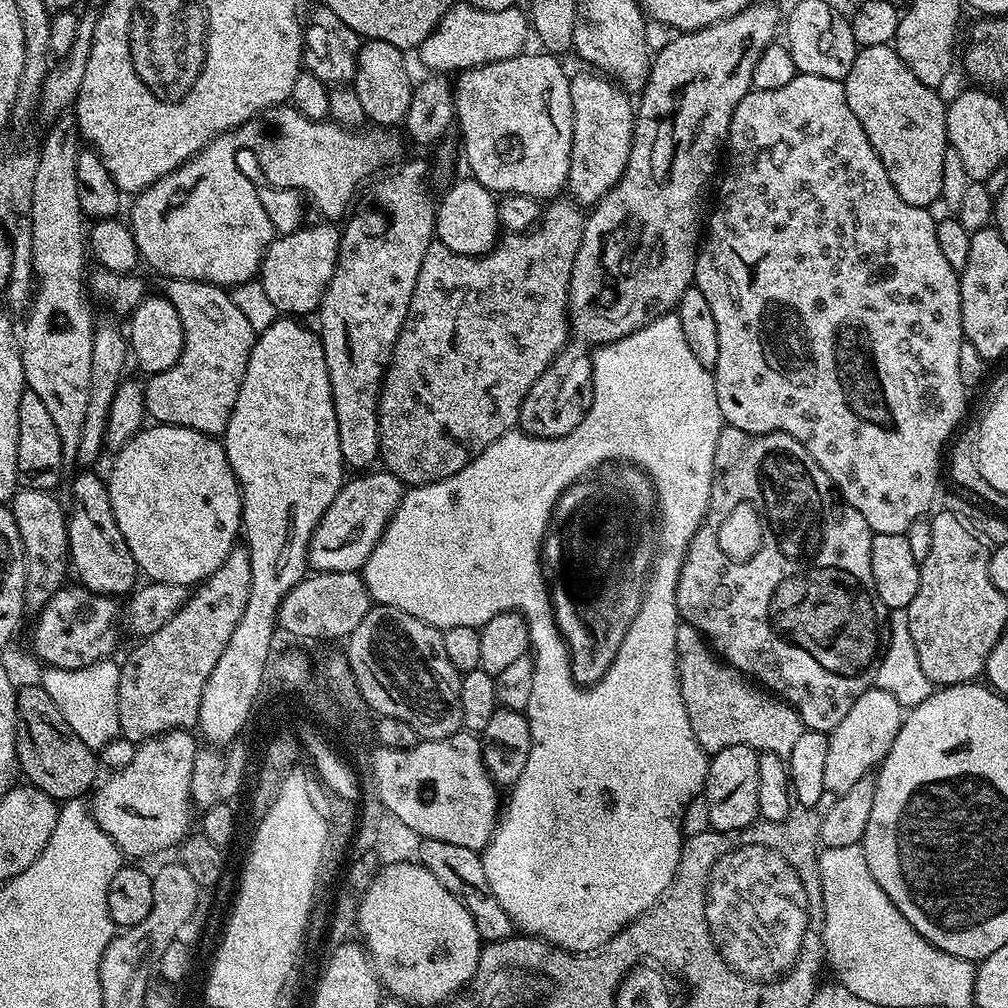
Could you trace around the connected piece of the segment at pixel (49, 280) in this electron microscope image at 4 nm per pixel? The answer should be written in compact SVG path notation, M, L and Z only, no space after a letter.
M61 114L47 125L48 133L44 136L44 145L38 148L36 158L36 169L34 170L34 190L32 191L32 270L34 273L34 295L30 301L30 307L27 309L28 321L25 322L24 328L19 333L20 353L22 354L22 370L24 371L24 383L27 391L38 394L42 398L42 403L50 414L55 428L58 429L58 438L62 438L65 457L72 458L76 455L78 438L82 435L82 421L86 419L86 402L90 398L90 370L92 369L92 343L94 342L94 319L92 320L92 308L88 305L90 301L90 292L86 287L86 272L84 276L84 256L86 260L86 217L82 206L78 202L78 154L82 147L82 137L80 127L76 125L75 115Z

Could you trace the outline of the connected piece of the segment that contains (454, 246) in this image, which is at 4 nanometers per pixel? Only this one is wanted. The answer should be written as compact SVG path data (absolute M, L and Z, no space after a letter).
M460 180L449 186L444 197L439 197L436 205L435 239L439 243L441 240L444 243L441 245L447 251L456 252L460 256L483 256L497 247L501 232L497 197L476 180Z

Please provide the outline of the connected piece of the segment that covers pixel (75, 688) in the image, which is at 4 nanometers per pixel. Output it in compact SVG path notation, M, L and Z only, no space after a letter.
M101 658L96 664L91 664L85 668L50 668L45 667L42 683L46 694L50 694L50 698L54 698L54 706L58 706L62 710L62 718L66 718L66 722L70 722L70 730L74 730L74 734L78 738L82 738L82 742L86 742L86 746L90 746L94 750L99 750L107 746L107 744L121 735L118 720L118 682L120 674L120 664L112 658Z

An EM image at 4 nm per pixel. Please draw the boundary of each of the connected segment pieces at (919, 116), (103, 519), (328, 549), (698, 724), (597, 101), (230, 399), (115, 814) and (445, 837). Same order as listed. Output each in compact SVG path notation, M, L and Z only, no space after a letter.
M886 44L860 48L854 58L854 66L850 66L850 74L844 76L842 83L846 102L850 102L850 110L854 110L858 122L862 122L862 130L866 130L870 146L874 146L882 166L886 166L890 182L894 182L894 190L898 190L898 198L902 198L902 202L910 202L910 206L931 209L932 203L937 203L942 194L942 162L950 146L946 134L948 109L945 97L940 97L937 89L918 82L910 66L898 58L895 47Z
M80 470L76 477L71 477L73 488L73 504L66 510L68 519L68 555L70 557L70 568L83 587L99 596L111 596L113 598L123 597L131 593L137 587L138 569L130 550L126 546L126 538L122 538L122 530L118 530L118 522L114 522L114 510L110 506L110 494L105 477L100 476L96 470Z
M368 470L349 479L330 502L308 544L308 567L316 572L360 572L396 513L406 488L394 473Z
M681 622L676 635L676 669L680 675L682 702L686 706L686 718L690 718L690 730L694 730L694 738L706 753L726 750L726 746L750 746L757 752L773 752L788 757L790 750L798 742L798 738L806 730L800 721L800 715L790 704L784 703L779 696L765 690L753 682L743 672L724 663L697 628Z
M584 70L570 79L570 102L572 103L572 149L570 150L570 174L566 192L575 203L581 206L595 206L605 194L622 178L626 162L632 149L634 131L634 104L629 93L615 80L596 70Z
M169 279L163 295L178 310L184 327L184 349L174 366L165 372L154 372L147 377L144 384L144 409L153 421L173 424L179 428L193 428L207 436L219 437L230 422L238 390L244 381L246 366L250 362L254 333L250 322L238 306L234 306L231 295L219 284L208 284L204 280Z
M176 728L152 736L143 743L137 743L134 762L130 762L130 766L125 768L115 769L109 775L112 777L95 789L90 800L91 814L98 822L98 826L102 826L102 830L116 843L125 857L152 856L155 852L166 851L167 848L175 849L189 835L194 824L194 816L192 820L194 805L188 791L190 774L194 770L194 758L198 751L197 737L195 735L192 737L192 734L191 731Z
M461 730L453 734L450 738L420 740L412 748L382 748L379 746L373 748L370 773L373 782L376 783L377 792L381 796L381 801L384 803L385 813L396 815L421 838L437 840L438 842L450 842L453 846L466 846L466 850L483 853L484 847L492 841L492 836L496 832L496 825L502 815L502 792L496 781L493 780L492 775L486 770L486 766L484 765L484 749L481 741L473 733L467 730Z

